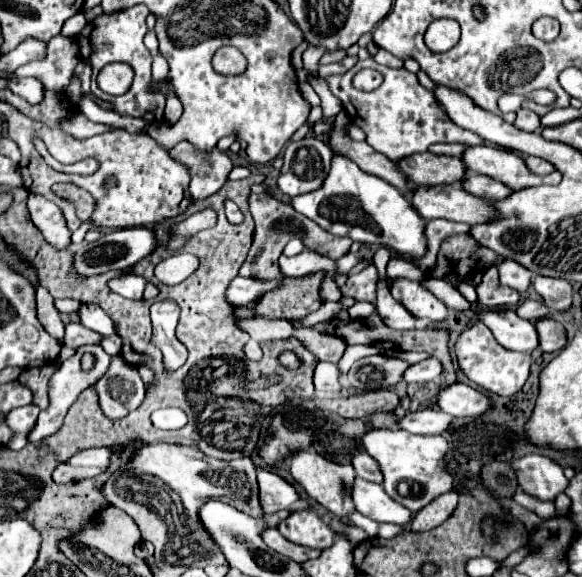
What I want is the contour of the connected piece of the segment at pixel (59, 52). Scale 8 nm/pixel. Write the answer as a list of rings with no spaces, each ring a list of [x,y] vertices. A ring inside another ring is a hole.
[[[55,36],[47,44],[47,56],[43,60],[17,68],[17,74],[39,76],[39,80],[43,80],[47,90],[55,90],[63,94],[79,62],[81,62],[81,54],[77,42],[67,40],[63,36]]]

